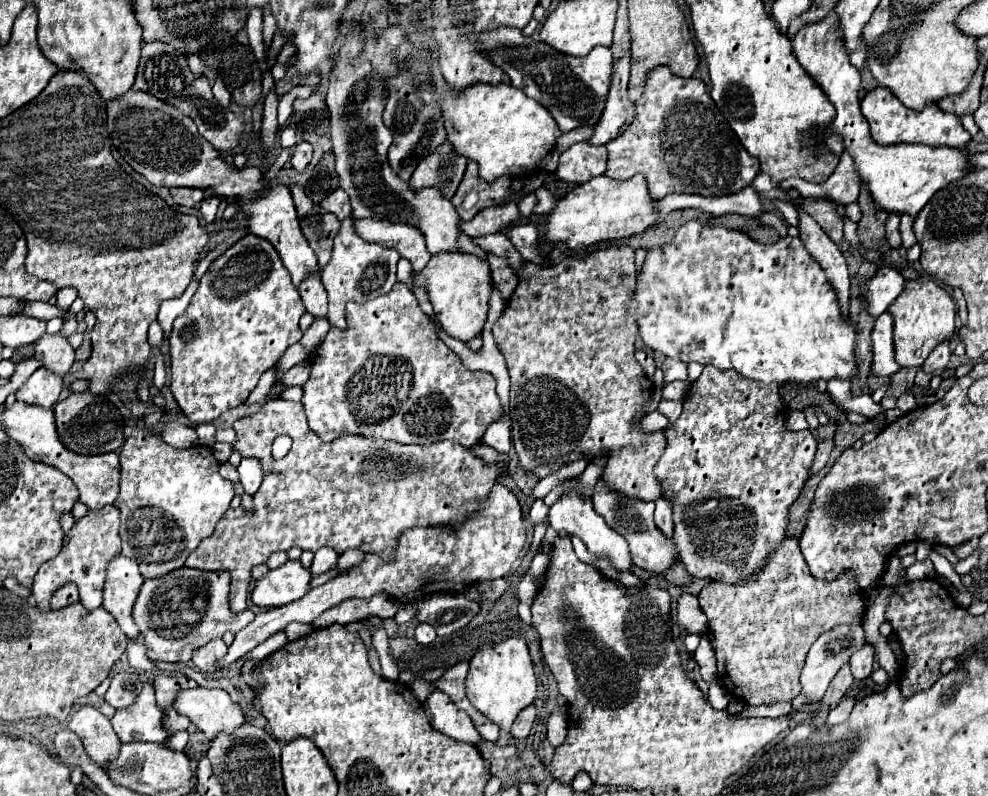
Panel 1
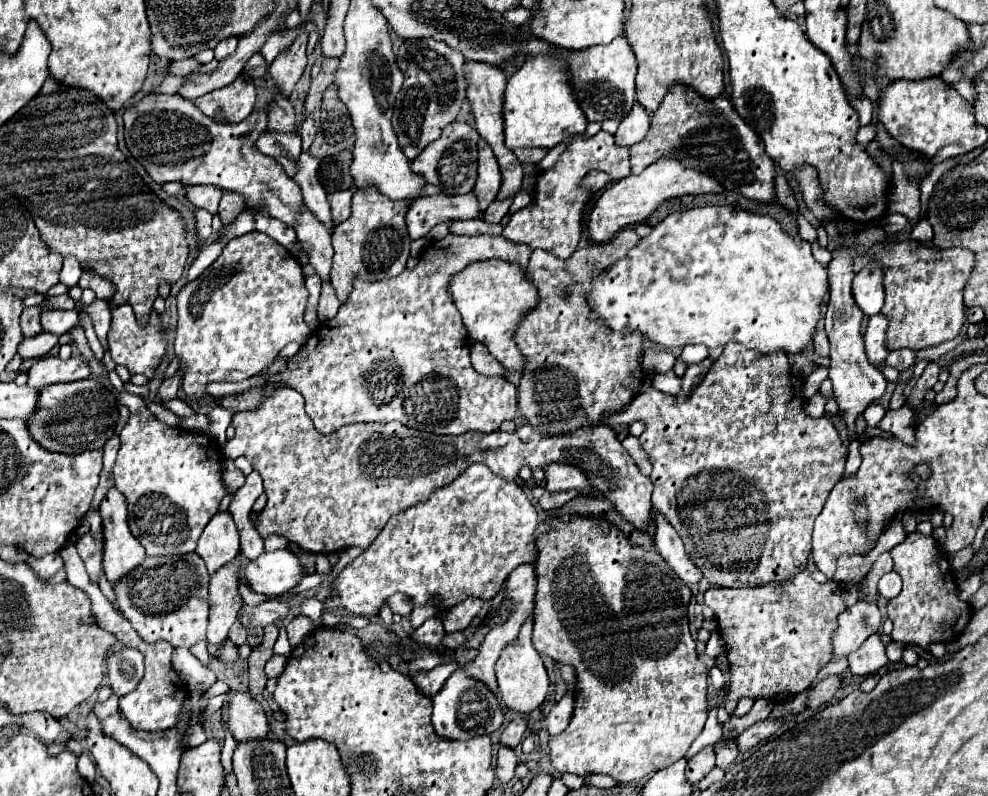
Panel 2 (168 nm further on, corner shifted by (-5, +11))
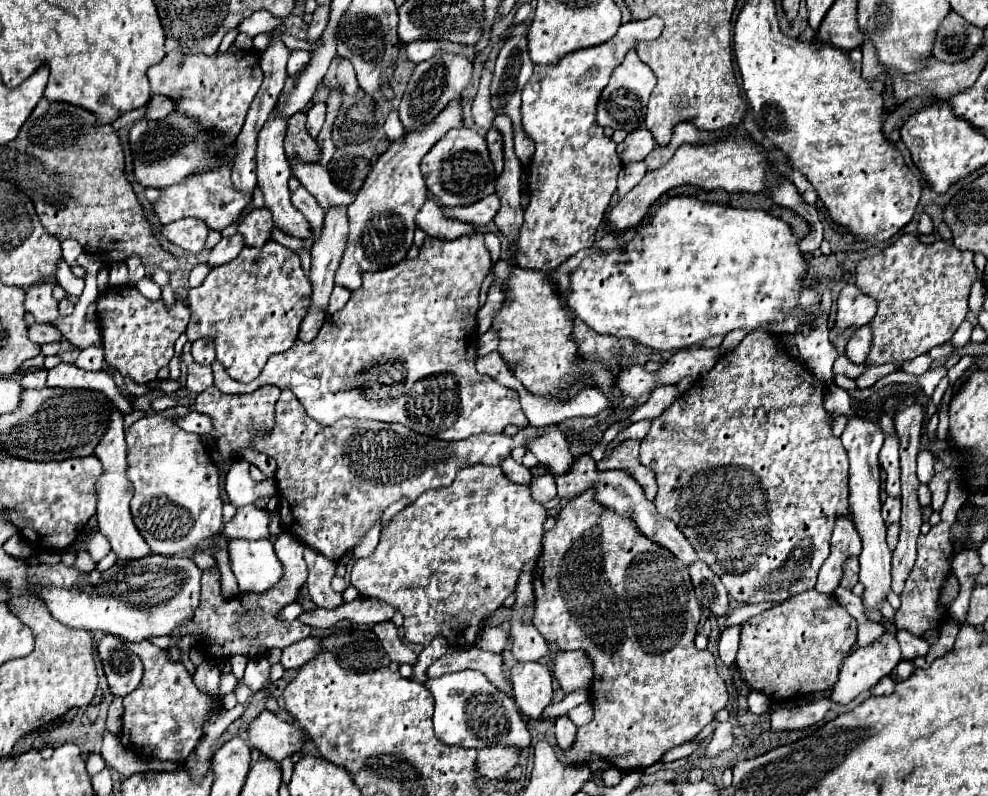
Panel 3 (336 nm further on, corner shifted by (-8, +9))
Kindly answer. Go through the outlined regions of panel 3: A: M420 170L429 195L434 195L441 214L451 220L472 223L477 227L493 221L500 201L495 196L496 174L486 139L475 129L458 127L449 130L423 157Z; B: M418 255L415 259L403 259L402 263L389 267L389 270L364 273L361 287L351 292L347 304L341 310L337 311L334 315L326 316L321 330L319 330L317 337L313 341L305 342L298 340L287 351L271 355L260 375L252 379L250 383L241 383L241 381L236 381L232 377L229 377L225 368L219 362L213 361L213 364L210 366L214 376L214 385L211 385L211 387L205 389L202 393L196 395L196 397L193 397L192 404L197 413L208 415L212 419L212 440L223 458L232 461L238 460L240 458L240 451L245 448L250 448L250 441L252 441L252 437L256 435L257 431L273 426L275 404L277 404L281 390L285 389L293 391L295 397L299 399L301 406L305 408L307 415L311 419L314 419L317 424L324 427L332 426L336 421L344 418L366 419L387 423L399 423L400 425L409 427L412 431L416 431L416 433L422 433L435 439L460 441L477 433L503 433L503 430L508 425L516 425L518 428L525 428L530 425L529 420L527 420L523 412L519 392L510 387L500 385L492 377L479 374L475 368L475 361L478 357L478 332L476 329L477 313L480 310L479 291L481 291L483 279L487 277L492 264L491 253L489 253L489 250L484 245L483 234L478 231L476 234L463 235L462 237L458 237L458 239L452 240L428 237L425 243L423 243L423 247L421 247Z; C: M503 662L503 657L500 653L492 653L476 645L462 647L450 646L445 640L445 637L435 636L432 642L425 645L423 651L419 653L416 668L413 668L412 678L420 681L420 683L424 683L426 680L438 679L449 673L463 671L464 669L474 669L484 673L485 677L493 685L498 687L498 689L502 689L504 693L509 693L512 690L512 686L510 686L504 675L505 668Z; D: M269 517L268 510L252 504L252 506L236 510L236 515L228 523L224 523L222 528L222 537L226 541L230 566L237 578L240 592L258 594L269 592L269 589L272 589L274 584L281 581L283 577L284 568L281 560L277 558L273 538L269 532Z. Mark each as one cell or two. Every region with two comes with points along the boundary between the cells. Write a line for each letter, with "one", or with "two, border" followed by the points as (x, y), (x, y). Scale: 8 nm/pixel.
A: two, border (493, 194), (486, 194), (466, 205), (440, 206)
B: two, border (214, 385), (226, 393), (250, 392), (262, 384), (272, 384), (280, 390)
C: two, border (450, 647), (426, 669), (424, 673), (426, 679)
D: two, border (272, 539), (258, 538), (249, 540), (246, 538), (230, 538), (226, 541)

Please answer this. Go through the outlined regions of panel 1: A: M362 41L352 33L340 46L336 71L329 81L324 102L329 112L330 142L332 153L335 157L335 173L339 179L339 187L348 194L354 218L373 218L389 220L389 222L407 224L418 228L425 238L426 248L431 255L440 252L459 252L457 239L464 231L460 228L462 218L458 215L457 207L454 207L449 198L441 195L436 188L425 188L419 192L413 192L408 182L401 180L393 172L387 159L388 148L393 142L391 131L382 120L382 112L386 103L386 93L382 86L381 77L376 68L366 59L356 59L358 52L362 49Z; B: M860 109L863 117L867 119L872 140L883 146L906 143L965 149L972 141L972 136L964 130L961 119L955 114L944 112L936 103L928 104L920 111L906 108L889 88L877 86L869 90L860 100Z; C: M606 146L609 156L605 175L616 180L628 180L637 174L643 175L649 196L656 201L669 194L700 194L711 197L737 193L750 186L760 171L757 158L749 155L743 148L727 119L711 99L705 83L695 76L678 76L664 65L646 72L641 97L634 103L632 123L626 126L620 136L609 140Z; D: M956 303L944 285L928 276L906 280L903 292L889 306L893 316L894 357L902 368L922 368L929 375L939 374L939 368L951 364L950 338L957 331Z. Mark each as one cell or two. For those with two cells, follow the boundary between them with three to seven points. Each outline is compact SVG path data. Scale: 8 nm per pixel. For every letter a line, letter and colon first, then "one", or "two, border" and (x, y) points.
A: one
B: one
C: one
D: two, border (949, 340), (945, 339), (941, 342), (924, 359), (922, 367)

